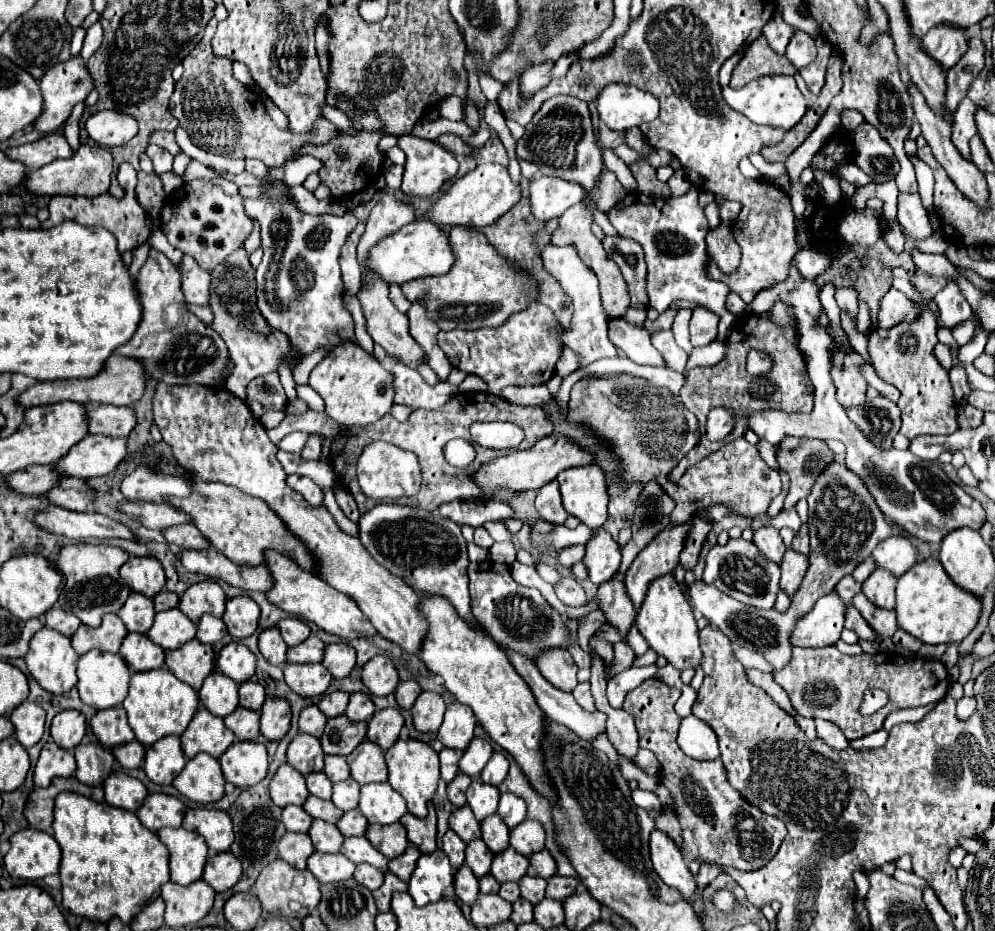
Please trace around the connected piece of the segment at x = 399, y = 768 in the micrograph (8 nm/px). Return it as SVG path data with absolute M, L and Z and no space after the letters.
M397 740L387 752L387 764L389 764L389 784L405 798L407 808L411 814L415 814L417 818L425 818L427 816L427 802L435 796L437 790L437 782L439 782L439 758L437 752L419 740Z

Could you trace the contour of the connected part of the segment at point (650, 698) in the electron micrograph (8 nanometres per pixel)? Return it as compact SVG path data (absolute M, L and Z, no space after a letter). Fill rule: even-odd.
M649 678L627 694L623 710L635 718L639 746L657 756L661 764L661 782L665 788L669 788L677 802L677 818L683 828L683 858L685 862L697 860L701 864L713 862L733 866L741 872L759 870L777 854L787 828L783 820L763 814L757 806L749 804L727 782L721 758L697 762L683 754L683 750L677 746L681 718L673 710L679 696L681 690L663 684L659 678Z

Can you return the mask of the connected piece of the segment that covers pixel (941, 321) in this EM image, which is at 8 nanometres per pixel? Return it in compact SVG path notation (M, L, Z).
M949 282L943 292L939 292L939 296L935 296L935 304L939 308L939 316L937 316L937 328L955 328L957 324L965 322L971 318L971 306L967 304L967 300L961 296L957 284Z

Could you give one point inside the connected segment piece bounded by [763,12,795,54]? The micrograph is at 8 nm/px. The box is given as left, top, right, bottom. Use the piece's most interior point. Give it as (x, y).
(778, 33)

